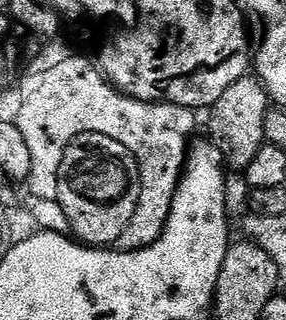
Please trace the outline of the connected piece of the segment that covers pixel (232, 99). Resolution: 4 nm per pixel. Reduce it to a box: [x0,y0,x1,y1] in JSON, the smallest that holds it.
[207,73,269,168]

